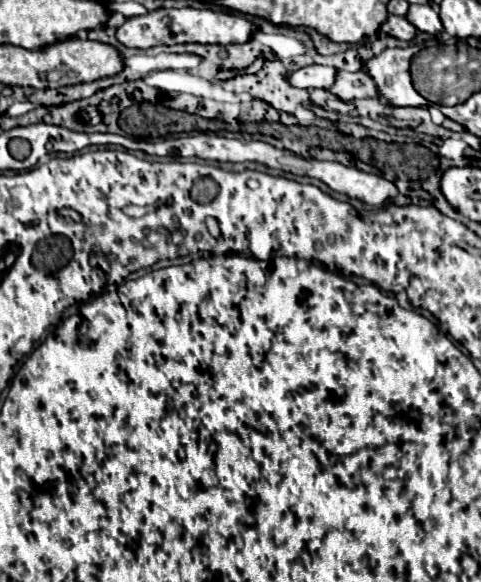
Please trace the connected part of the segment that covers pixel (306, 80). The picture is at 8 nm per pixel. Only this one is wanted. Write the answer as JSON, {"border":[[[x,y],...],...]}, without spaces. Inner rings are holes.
{"border":[[[313,64],[313,66],[307,66],[307,68],[301,68],[301,70],[293,72],[289,76],[289,82],[295,88],[309,88],[309,86],[313,86],[313,88],[325,88],[327,90],[327,88],[333,86],[335,74],[337,74],[337,70],[331,68],[331,66],[317,66],[317,64]]]}

